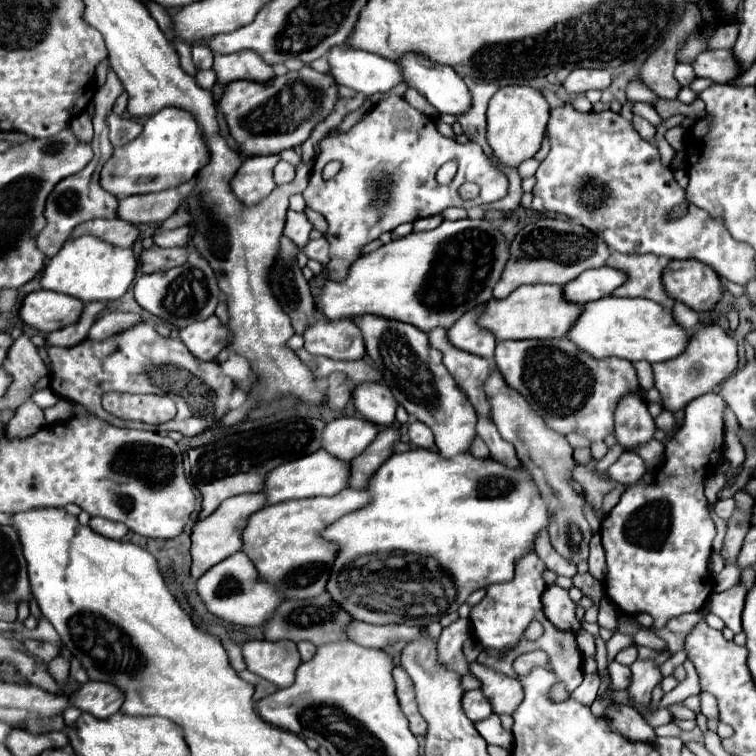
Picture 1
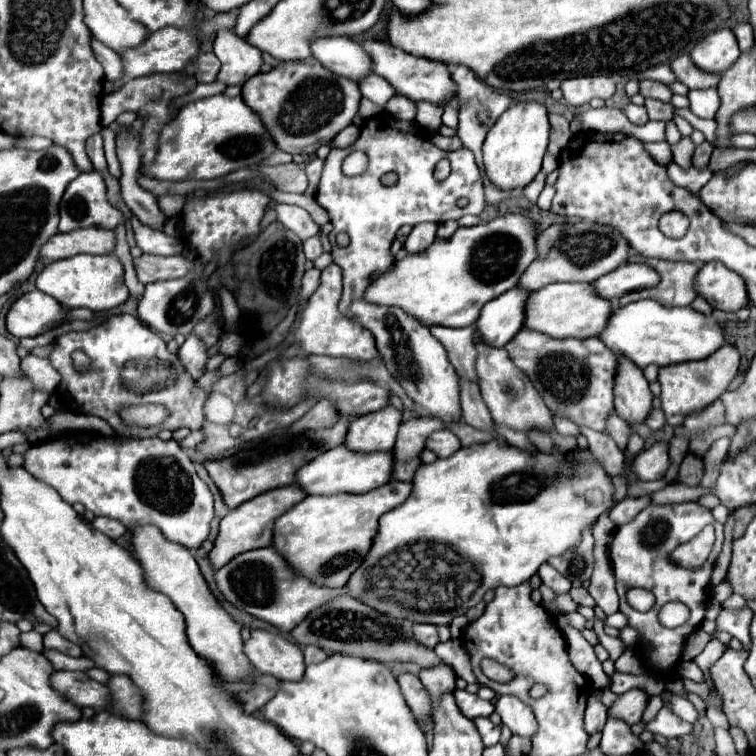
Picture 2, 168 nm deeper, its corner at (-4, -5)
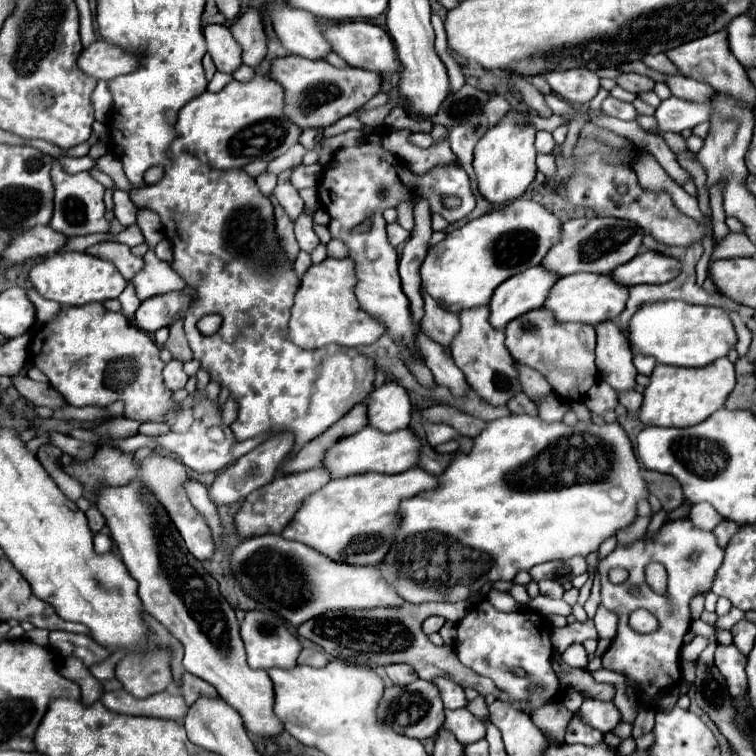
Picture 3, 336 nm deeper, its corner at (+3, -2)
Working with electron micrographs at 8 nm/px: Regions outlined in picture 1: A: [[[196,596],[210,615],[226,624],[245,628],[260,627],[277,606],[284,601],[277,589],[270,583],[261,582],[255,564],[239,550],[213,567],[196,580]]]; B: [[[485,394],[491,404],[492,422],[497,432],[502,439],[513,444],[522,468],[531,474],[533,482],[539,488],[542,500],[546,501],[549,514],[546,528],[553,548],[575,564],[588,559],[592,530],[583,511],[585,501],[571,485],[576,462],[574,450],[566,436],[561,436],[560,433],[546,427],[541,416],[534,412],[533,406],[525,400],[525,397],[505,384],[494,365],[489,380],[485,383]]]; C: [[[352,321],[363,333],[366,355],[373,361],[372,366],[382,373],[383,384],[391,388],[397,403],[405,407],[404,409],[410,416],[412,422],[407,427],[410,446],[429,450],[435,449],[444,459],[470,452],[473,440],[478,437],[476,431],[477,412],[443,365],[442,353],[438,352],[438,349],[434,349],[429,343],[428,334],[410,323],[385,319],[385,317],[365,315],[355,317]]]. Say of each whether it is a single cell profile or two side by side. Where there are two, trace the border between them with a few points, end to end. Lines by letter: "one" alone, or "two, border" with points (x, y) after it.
A: one
B: one
C: two, border (411, 419), (420, 420), (432, 432), (435, 448)

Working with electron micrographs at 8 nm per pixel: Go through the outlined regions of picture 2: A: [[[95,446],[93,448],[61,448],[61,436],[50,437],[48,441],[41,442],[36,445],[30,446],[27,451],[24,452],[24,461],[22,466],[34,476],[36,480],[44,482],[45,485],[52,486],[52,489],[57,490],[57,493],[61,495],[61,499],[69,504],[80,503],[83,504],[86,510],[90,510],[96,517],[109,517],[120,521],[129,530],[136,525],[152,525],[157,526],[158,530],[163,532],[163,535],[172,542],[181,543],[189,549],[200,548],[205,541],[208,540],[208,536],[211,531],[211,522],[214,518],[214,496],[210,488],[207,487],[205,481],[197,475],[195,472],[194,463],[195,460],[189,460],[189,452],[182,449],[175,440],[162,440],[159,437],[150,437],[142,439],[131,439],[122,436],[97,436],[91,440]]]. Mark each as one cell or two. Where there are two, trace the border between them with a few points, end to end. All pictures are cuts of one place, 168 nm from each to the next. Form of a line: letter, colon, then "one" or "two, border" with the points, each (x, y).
A: one

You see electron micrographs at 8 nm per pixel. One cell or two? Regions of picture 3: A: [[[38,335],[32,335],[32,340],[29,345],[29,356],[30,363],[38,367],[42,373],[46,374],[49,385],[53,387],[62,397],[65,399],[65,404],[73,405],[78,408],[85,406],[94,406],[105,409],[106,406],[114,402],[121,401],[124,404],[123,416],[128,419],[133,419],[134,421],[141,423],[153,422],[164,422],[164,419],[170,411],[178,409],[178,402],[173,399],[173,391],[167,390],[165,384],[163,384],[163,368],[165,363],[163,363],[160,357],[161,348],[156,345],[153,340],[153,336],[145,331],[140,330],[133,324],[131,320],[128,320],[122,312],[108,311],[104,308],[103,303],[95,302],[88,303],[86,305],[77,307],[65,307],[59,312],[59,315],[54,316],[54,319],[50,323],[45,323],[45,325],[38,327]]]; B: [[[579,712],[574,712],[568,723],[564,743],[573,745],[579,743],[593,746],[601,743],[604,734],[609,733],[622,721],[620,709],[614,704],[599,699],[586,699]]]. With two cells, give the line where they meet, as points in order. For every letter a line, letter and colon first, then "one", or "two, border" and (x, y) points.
A: one
B: two, border (579, 712), (578, 715), (584, 722), (603, 734)

